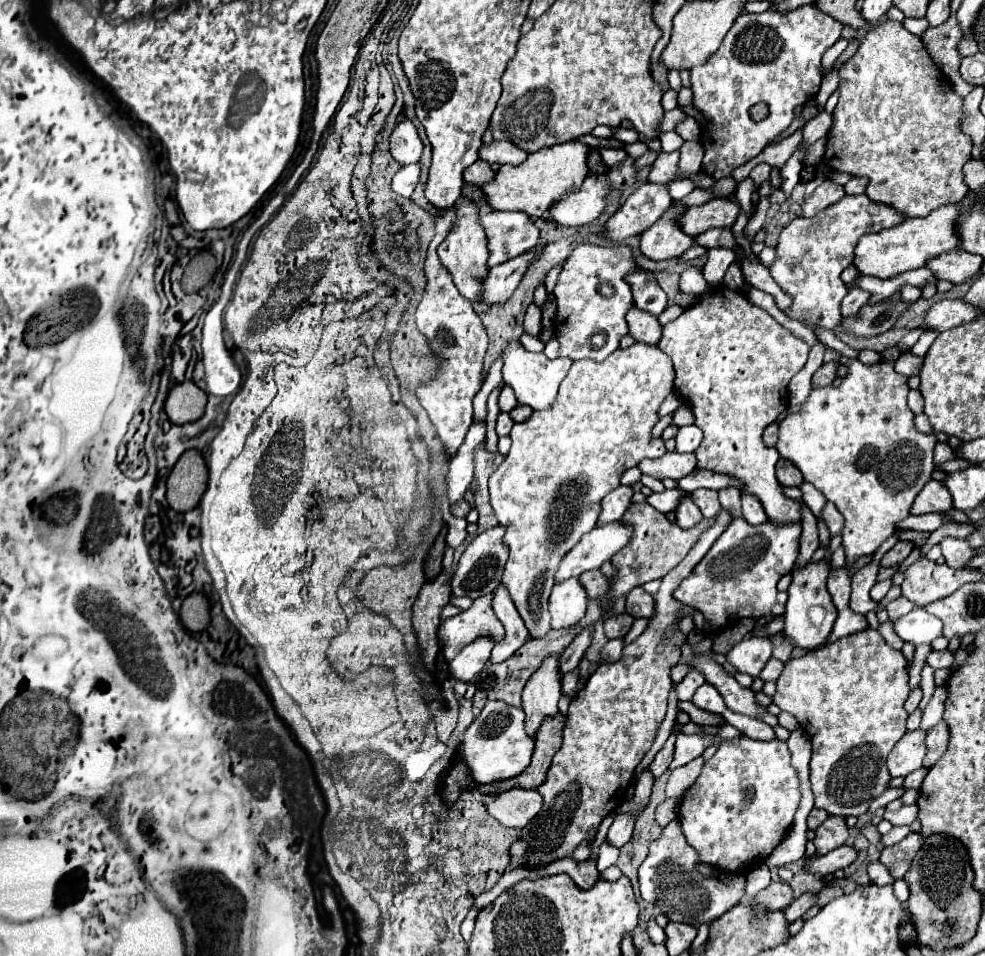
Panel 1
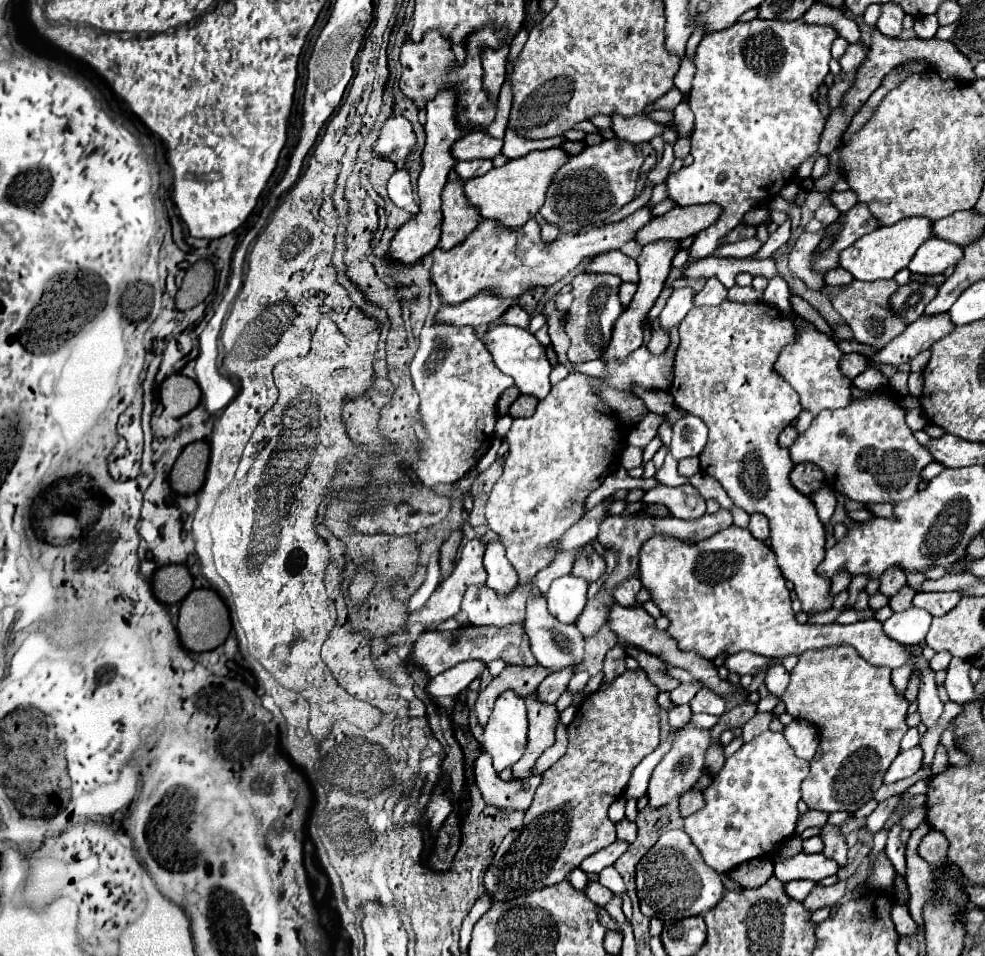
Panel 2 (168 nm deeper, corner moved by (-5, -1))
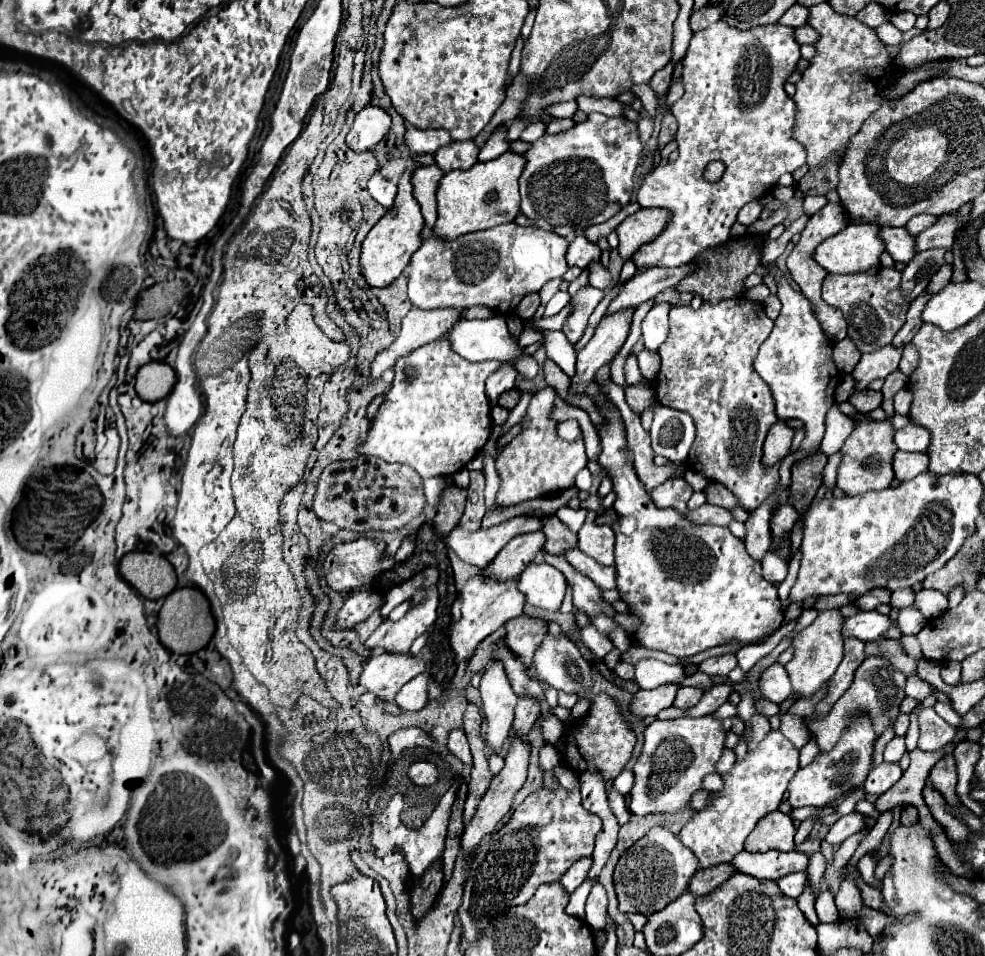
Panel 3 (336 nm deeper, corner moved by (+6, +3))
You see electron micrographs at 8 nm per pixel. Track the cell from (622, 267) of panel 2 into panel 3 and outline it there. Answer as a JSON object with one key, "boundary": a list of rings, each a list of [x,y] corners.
{"boundary":[[[576,236],[566,252],[566,262],[568,266],[578,266],[578,268],[586,268],[592,260],[600,258],[600,248],[592,242],[588,242],[584,236]]]}

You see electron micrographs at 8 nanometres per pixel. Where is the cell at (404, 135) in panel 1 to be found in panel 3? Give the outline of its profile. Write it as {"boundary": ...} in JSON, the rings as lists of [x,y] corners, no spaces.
{"boundary":[[[364,106],[356,116],[346,136],[348,148],[356,152],[372,150],[390,130],[390,116],[378,106]]]}

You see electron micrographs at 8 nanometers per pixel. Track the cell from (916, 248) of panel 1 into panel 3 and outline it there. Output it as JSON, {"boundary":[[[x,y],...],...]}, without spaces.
{"boundary":[[[848,224],[842,232],[824,240],[814,250],[812,258],[830,274],[854,274],[878,266],[882,252],[884,252],[884,242],[878,238],[878,228],[874,224]]]}

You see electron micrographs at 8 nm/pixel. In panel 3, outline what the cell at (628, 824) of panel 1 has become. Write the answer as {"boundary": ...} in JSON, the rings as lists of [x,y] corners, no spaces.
{"boundary":[[[584,858],[584,860],[578,860],[576,864],[572,864],[572,868],[568,868],[568,872],[560,878],[560,884],[564,888],[564,892],[574,892],[584,880],[586,880],[586,874],[592,866],[592,858]]]}

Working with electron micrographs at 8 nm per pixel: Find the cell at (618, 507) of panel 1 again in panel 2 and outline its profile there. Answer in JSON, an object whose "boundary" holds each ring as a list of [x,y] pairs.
{"boundary":[[[613,496],[605,498],[603,502],[599,502],[595,508],[591,508],[577,524],[573,524],[565,534],[563,538],[559,540],[559,548],[561,550],[573,550],[573,548],[579,548],[583,544],[587,544],[589,540],[597,538],[597,530],[599,530],[599,524],[609,516],[607,510],[613,502]]]}

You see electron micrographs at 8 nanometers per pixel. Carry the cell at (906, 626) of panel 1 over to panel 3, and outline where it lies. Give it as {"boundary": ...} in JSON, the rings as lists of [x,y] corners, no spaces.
{"boundary":[[[876,610],[858,612],[854,616],[844,618],[840,634],[842,634],[842,638],[852,636],[852,638],[858,638],[862,642],[868,642],[868,640],[878,640],[882,636],[882,632],[888,630],[890,626],[892,626],[890,618],[876,612]]]}

